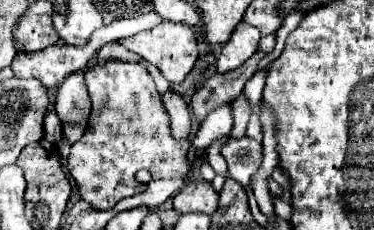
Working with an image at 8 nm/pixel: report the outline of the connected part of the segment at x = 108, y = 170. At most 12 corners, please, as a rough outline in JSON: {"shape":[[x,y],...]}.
{"shape":[[142,63],[84,77],[92,99],[68,171],[106,211],[134,179],[188,173],[190,139]]}

